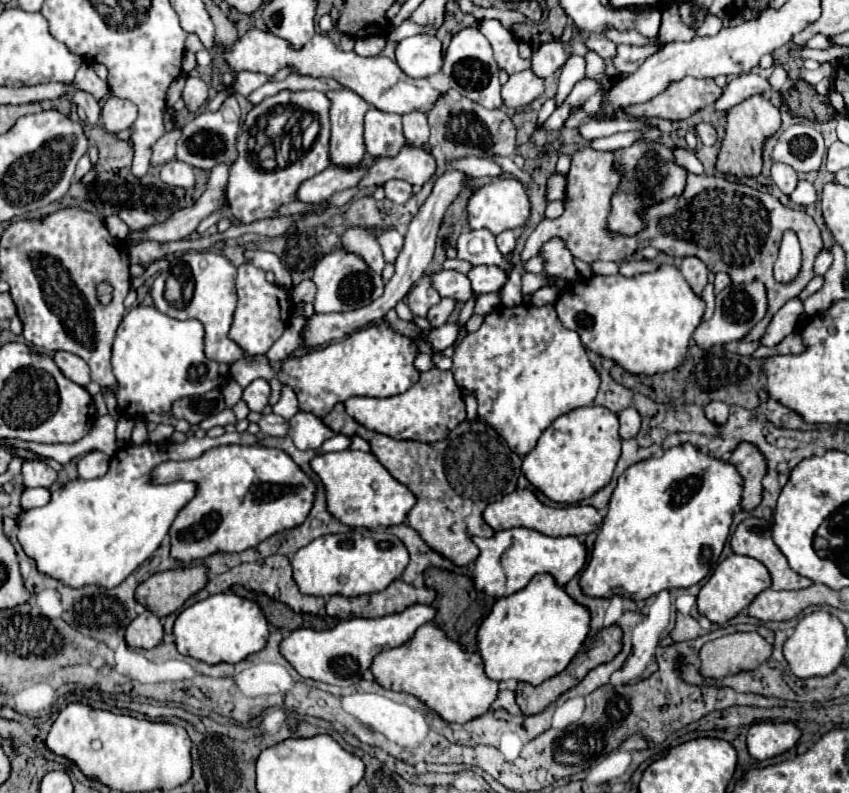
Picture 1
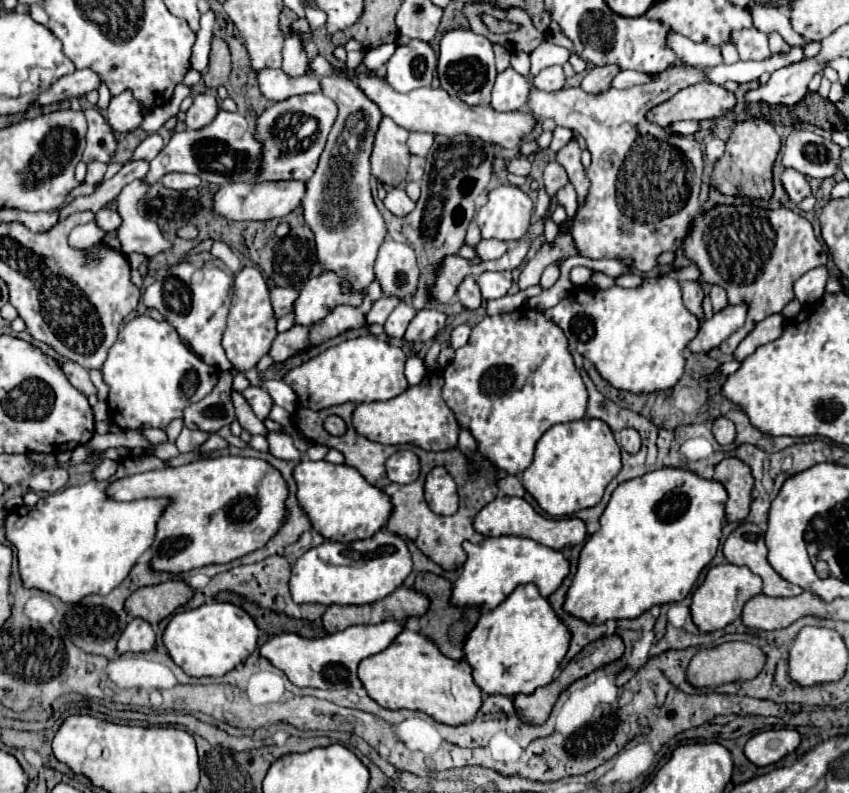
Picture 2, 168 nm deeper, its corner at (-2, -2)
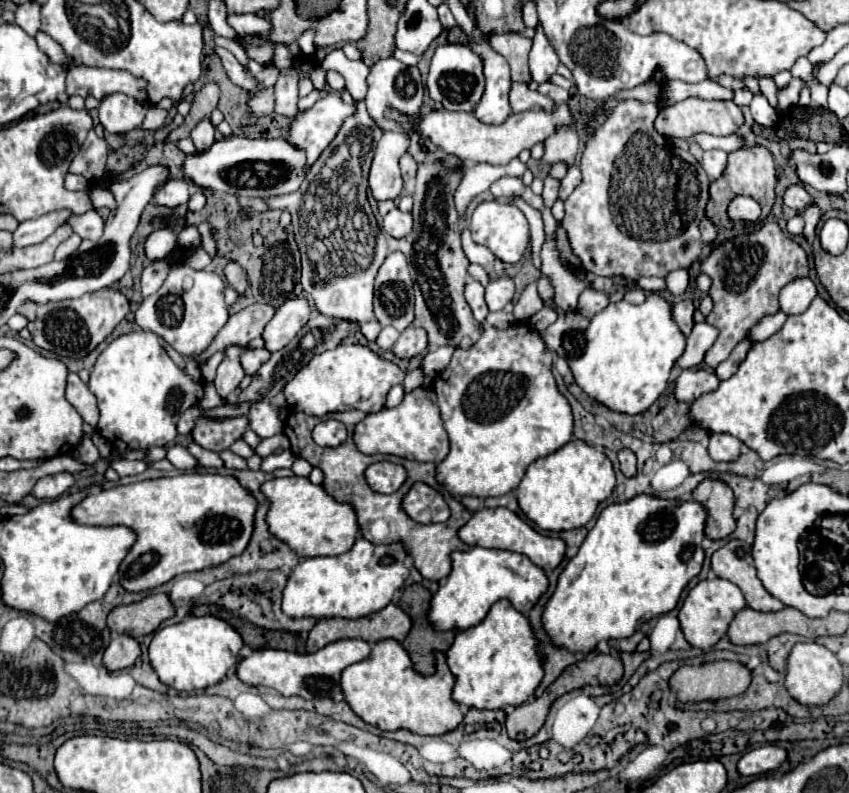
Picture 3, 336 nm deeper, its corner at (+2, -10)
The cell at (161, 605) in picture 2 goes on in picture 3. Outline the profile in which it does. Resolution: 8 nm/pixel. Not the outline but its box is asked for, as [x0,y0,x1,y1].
[107,594,175,638]

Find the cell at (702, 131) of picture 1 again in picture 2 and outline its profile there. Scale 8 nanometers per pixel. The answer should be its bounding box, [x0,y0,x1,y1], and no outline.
[705,138,725,162]

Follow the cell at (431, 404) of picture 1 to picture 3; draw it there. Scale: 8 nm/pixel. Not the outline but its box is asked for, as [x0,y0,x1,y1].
[353,388,449,464]

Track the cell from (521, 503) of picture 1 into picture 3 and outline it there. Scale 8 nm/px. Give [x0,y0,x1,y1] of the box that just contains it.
[459,508,567,572]

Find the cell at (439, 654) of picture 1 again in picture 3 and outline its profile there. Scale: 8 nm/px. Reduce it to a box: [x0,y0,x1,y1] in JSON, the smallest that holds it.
[341,640,463,736]

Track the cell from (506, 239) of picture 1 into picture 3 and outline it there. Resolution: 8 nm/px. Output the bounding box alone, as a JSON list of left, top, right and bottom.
[461,228,495,268]

